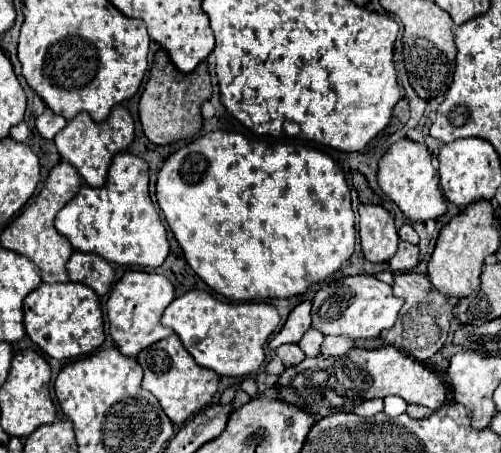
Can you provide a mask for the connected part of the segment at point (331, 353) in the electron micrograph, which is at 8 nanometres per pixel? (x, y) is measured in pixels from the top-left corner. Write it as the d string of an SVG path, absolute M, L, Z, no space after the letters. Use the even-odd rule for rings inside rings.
M342 335L326 337L322 343L322 355L324 357L340 357L352 347L354 347L354 339L350 339L350 337L342 337Z

